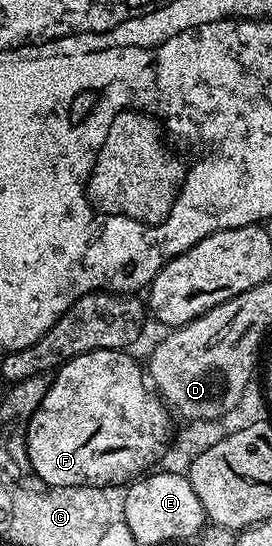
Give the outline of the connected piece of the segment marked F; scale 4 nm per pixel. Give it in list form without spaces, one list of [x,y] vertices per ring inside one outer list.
[[[85,352],[59,367],[49,392],[45,392],[45,400],[33,412],[27,429],[31,467],[35,469],[36,479],[47,482],[48,487],[122,487],[146,475],[160,461],[173,438],[171,422],[172,415],[158,393],[149,389],[144,367],[131,352]]]

